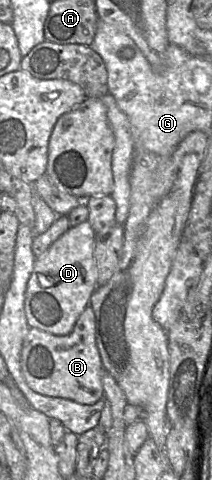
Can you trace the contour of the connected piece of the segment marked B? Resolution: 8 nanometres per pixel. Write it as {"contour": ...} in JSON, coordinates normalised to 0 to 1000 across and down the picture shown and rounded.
{"contour":[[[415,633],[363,665],[340,692],[274,700],[142,681],[99,731],[99,769],[132,804],[175,819],[325,831],[392,844],[486,829],[476,796],[491,767],[448,706],[448,654]]]}

